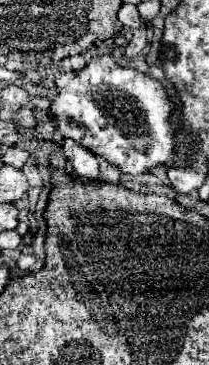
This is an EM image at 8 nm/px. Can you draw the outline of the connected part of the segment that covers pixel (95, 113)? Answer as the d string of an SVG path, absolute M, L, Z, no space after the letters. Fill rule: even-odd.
M97 57L91 59L89 65L85 65L83 71L77 73L55 73L55 85L57 85L57 97L53 97L53 119L57 123L57 129L61 131L63 123L63 133L65 137L71 137L85 149L89 149L95 155L101 155L103 159L111 161L117 165L121 171L139 175L145 173L157 165L165 165L167 161L175 159L173 151L173 137L177 135L171 127L171 101L165 95L163 87L159 81L153 81L151 77L119 67L113 57Z

